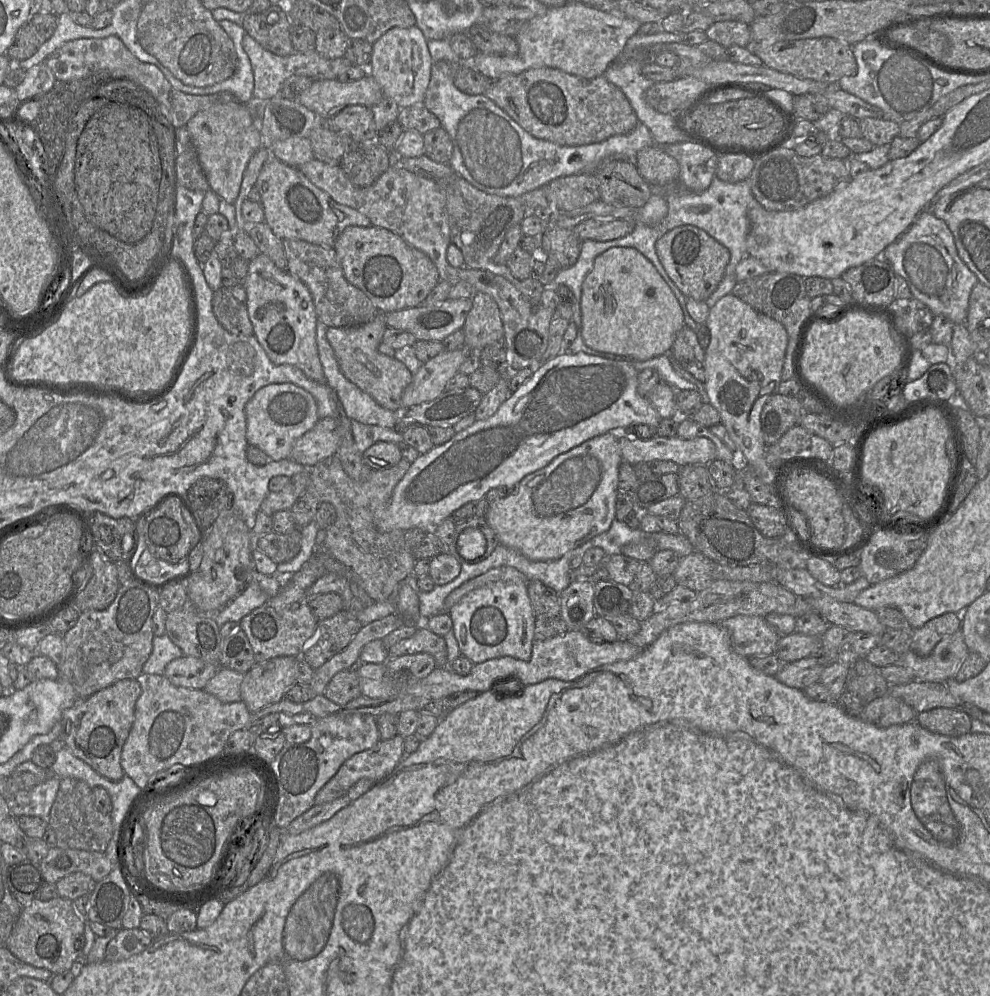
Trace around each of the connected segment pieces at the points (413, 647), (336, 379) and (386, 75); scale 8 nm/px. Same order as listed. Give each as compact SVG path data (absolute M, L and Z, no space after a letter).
M424 624L418 626L412 637L399 641L389 648L387 653L388 659L428 653L435 659L436 667L445 667L447 663L447 645L444 637L435 634Z
M317 321L318 356L325 374L326 384L342 403L347 416L362 424L395 428L399 414L379 405L369 394L343 375L335 353L327 340L327 328L321 321Z
M415 25L410 28L392 28L372 44L372 56L367 74L379 85L384 98L392 99L399 108L423 104L432 66L427 42L428 40Z

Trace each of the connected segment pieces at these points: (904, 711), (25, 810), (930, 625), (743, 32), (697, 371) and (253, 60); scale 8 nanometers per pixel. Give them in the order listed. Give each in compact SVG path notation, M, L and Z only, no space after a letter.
M885 694L864 706L861 719L880 728L901 725L916 720L916 711L903 700Z
M49 777L44 782L30 789L29 804L19 805L15 802L15 800L8 801L10 815L16 818L23 815L36 816L46 820L48 823L48 817L59 790L59 785L60 778Z
M950 612L935 617L921 628L913 630L910 650L919 656L928 656L938 642L959 629L961 614Z
M716 21L705 30L709 40L713 40L725 48L733 45L752 47L750 24L741 21Z
M688 326L677 333L671 356L700 383L706 382L705 350L699 344L695 331Z
M248 34L244 35L242 46L253 71L253 97L270 100L277 96L284 81L291 76L286 69L287 57L277 56L265 50Z

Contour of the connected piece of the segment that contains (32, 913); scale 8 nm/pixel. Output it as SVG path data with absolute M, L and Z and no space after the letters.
M63 897L43 901L39 898L33 899L16 921L14 928L5 942L5 947L20 961L35 968L46 969L53 975L70 971L74 961L81 955L85 945L86 917L82 917L74 908L73 900Z

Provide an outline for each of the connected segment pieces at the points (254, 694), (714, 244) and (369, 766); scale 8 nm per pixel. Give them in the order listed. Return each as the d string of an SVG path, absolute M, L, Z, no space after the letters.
M281 656L256 663L240 686L241 701L251 713L275 704L296 683L299 657Z
M682 225L664 233L656 242L656 253L667 274L687 297L706 301L722 281L730 261L730 251L704 230Z
M397 734L389 740L379 740L372 748L354 754L318 791L315 805L344 796L360 779L379 782L392 773L404 757L404 738Z

